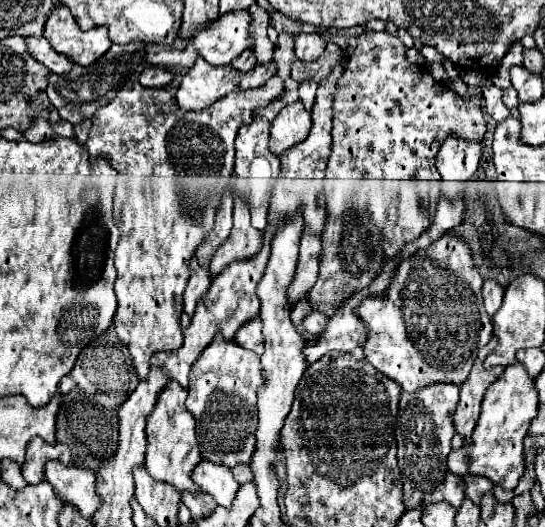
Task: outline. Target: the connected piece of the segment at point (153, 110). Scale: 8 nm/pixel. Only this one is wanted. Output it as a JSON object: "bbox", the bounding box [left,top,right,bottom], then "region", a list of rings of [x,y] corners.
{"bbox":[82,32,296,380],"region":[[[280,32],[278,48],[274,50],[276,74],[260,88],[250,88],[248,92],[232,92],[222,100],[216,100],[210,108],[200,112],[184,112],[176,108],[174,86],[166,88],[142,88],[138,82],[130,82],[118,92],[110,104],[98,108],[92,116],[92,130],[88,140],[82,144],[88,146],[90,160],[106,156],[108,162],[116,168],[116,192],[114,192],[114,222],[120,228],[120,242],[116,248],[116,298],[118,308],[114,314],[114,330],[120,342],[130,350],[134,370],[140,380],[146,380],[150,370],[152,352],[176,352],[182,346],[182,292],[190,278],[190,258],[194,256],[198,244],[214,226],[214,214],[220,204],[220,196],[230,182],[234,170],[234,138],[240,126],[250,124],[254,108],[268,106],[274,98],[284,92],[284,80],[290,76],[294,62],[294,40],[296,34]]]}

